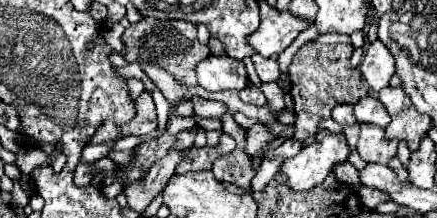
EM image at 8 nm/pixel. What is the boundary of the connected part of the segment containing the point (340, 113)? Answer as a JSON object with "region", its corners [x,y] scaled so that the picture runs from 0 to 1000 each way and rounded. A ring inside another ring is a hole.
{"region":[[[776,482],[776,491],[767,491],[767,509],[762,509],[762,555],[771,555],[780,583],[789,583],[789,573],[812,573],[817,555],[812,555],[812,537],[808,537],[808,482]]]}

